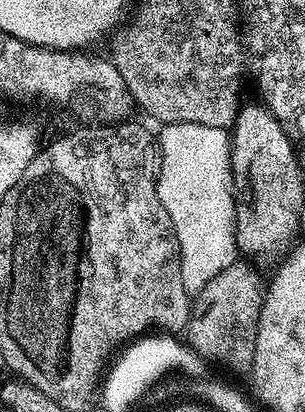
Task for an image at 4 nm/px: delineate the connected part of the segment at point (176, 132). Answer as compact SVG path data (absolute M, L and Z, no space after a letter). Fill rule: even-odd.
M202 123L164 125L158 133L160 142L160 178L158 199L170 215L170 223L180 244L182 283L189 295L195 295L226 267L236 264L236 194L232 184L232 138L229 130L202 127Z

